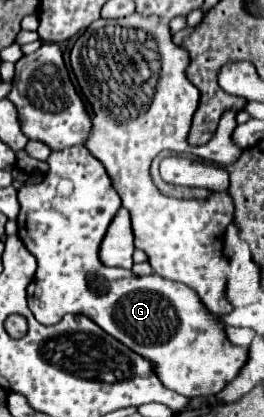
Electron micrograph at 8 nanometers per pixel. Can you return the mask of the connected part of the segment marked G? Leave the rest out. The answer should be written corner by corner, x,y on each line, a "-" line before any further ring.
72,146
68,150
52,152
46,164
48,172
44,180
22,186
18,192
22,206
18,216
18,236
38,260
36,276
28,286
28,306
36,320
44,326
52,326
68,312
86,314
104,332
150,360
156,376
166,388
188,398
218,394
230,380
240,374
242,366
246,366
248,348
234,346
226,336
226,324
212,316
198,294
194,294
184,284
166,280
158,274
136,276
132,270
108,268
98,260
100,242
120,208
120,196
112,188
104,166
86,150
86,146

